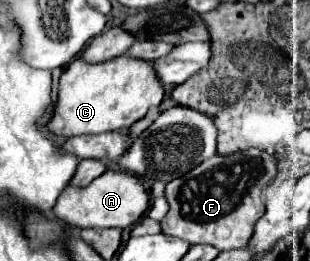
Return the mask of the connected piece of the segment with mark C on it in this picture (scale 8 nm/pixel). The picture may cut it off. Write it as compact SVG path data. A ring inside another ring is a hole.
M122 54L100 64L88 64L86 60L74 58L60 78L58 104L48 128L58 136L102 134L130 128L144 118L152 106L160 106L162 98L164 86L154 64L148 60Z

